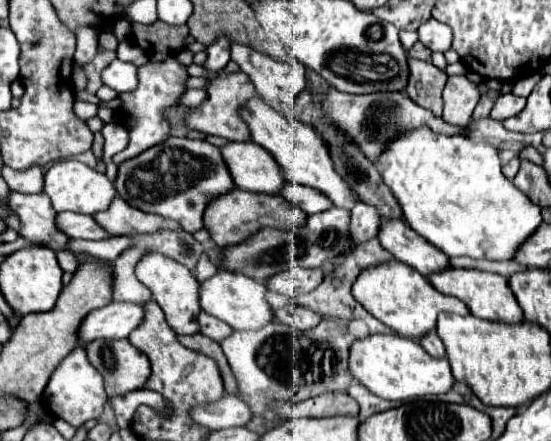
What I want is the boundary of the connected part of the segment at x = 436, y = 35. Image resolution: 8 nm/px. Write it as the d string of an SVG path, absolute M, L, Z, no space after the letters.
M437 19L427 21L425 25L419 27L419 41L429 47L431 51L449 51L451 43L453 43L453 31L449 25L439 23Z

